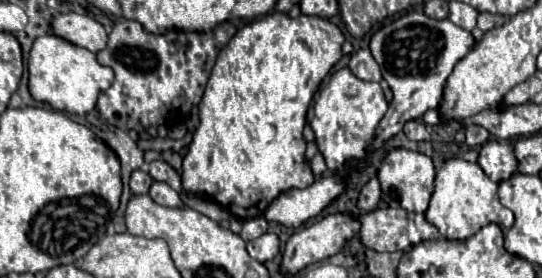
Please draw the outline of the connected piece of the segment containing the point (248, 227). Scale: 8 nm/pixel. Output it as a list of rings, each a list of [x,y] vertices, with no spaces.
[[[256,216],[256,218],[250,218],[250,220],[244,222],[242,232],[240,232],[240,238],[246,240],[246,242],[250,242],[250,240],[262,236],[266,230],[268,230],[266,218],[264,218],[264,216]]]

